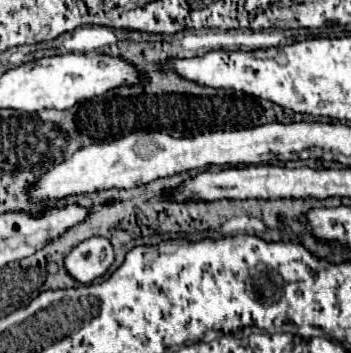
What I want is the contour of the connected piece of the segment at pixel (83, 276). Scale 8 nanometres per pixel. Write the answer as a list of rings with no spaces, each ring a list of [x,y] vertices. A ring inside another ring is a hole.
[[[91,237],[73,247],[63,259],[65,271],[79,283],[93,283],[103,277],[115,259],[113,247],[105,237]]]

